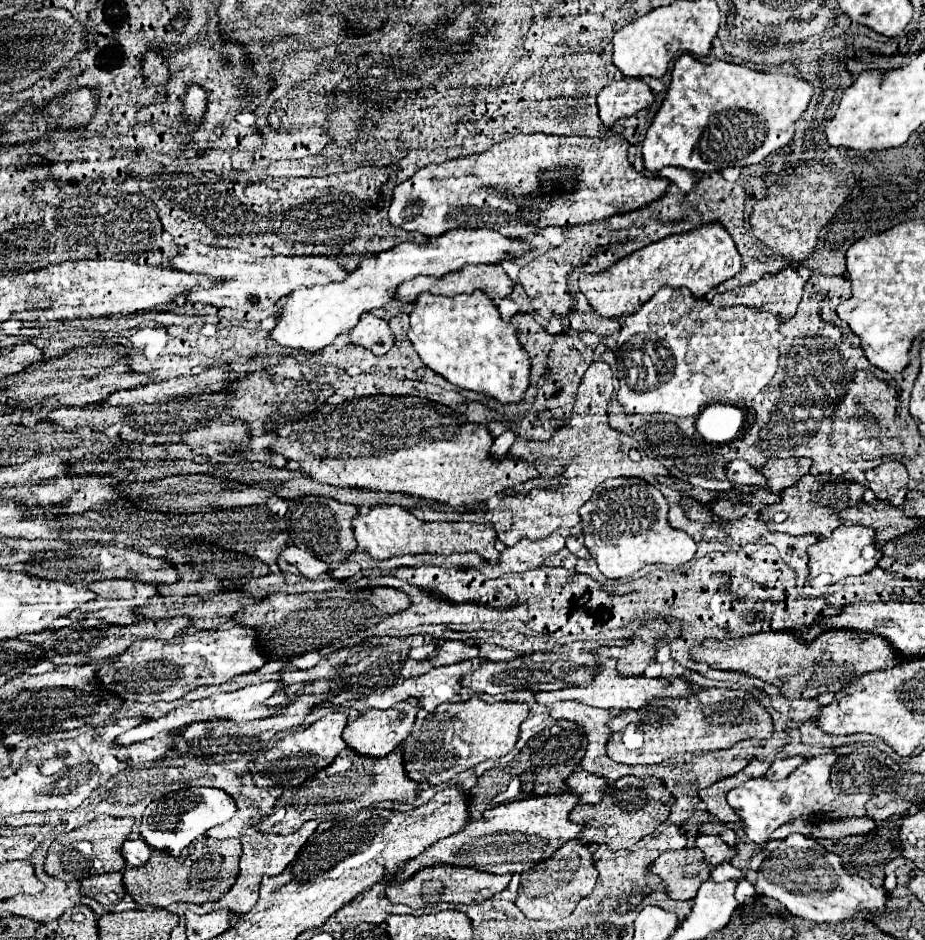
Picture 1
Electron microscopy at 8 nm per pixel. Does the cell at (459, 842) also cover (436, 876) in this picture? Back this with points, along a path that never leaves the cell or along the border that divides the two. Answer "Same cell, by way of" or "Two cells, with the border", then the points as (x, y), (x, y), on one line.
Two cells, with the border (398, 884), (405, 883), (410, 877), (417, 875), (418, 871), (424, 870), (426, 867), (433, 867), (434, 865), (471, 867), (487, 873)

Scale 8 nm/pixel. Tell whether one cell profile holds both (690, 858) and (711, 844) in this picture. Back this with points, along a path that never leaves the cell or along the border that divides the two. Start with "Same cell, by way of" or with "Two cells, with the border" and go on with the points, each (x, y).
Two cells, with the border (696, 847), (700, 851), (702, 851), (704, 859), (710, 865), (713, 865), (713, 867)

